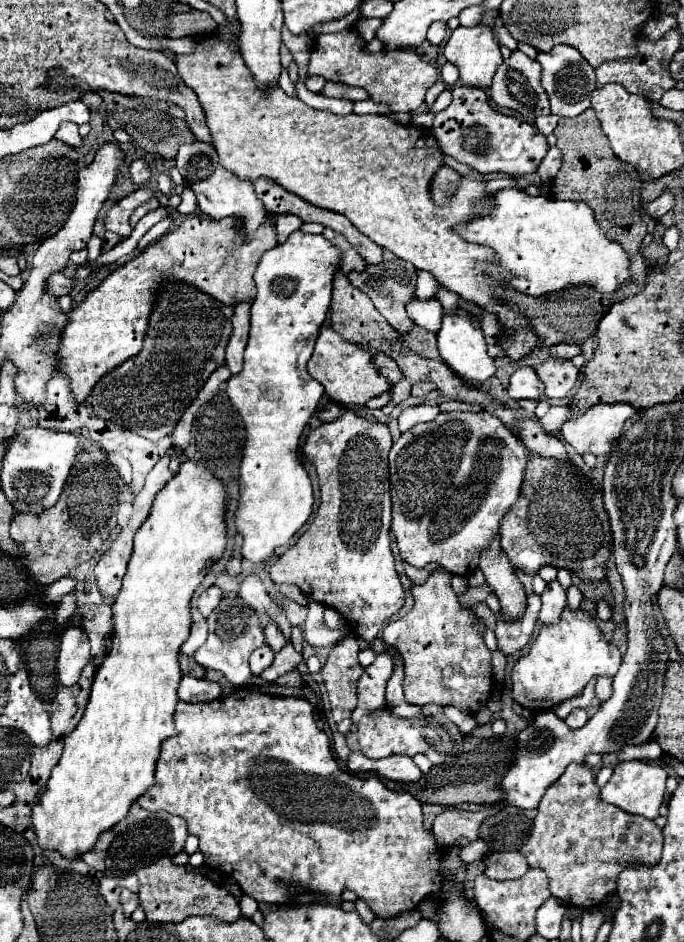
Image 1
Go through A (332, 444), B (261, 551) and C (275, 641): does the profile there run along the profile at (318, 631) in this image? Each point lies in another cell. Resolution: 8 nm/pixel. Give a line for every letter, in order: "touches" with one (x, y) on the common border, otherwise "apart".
A: touches (318, 603)
B: apart
C: apart

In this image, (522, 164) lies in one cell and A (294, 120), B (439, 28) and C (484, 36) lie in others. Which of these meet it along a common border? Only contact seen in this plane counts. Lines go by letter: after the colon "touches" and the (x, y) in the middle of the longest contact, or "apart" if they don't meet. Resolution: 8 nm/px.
A: touches (437, 140)
B: apart
C: touches (473, 86)

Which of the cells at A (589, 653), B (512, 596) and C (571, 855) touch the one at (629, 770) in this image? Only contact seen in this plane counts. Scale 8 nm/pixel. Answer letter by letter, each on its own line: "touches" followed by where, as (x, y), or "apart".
A: apart
B: apart
C: touches (621, 809)

